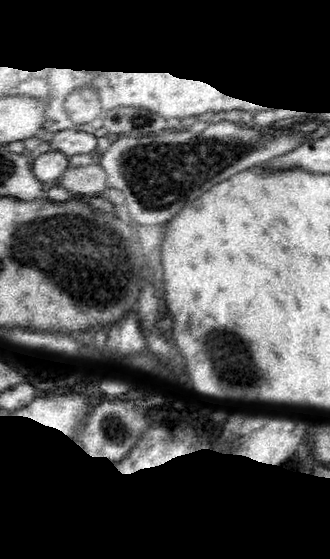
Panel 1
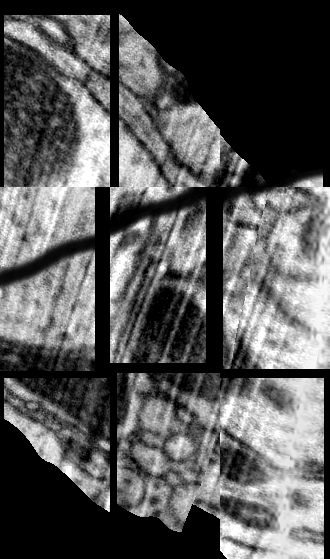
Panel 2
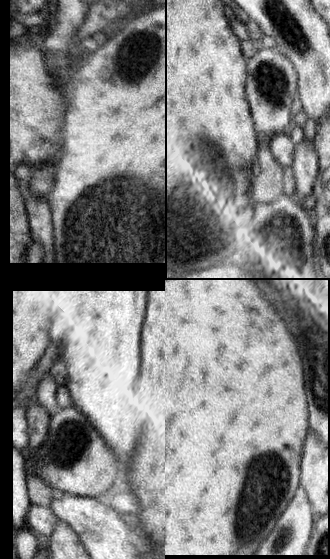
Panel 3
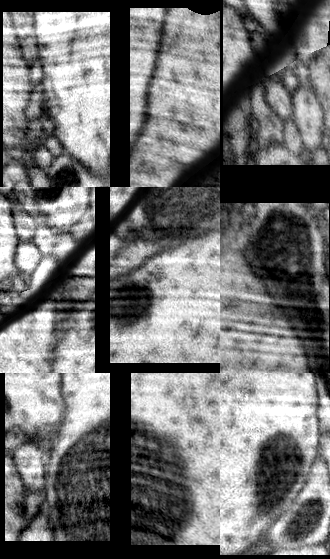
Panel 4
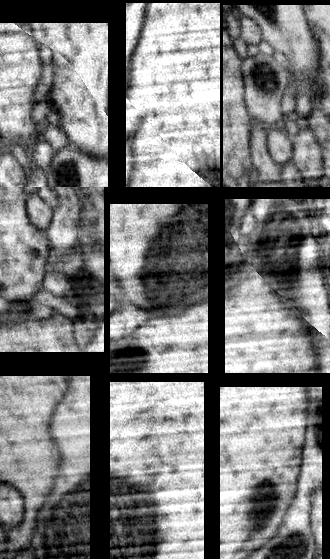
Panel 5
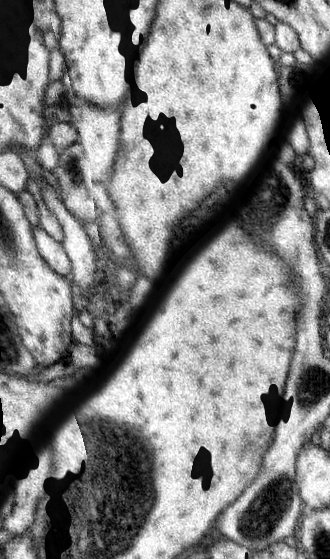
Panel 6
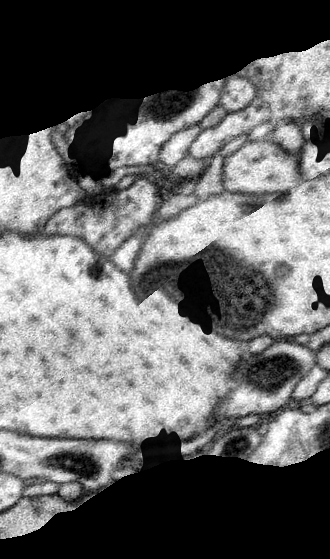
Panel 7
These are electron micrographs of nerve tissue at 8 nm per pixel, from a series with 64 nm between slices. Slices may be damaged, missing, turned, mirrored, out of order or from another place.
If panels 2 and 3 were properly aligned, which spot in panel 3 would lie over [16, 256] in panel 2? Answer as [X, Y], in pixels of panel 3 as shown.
[199, 436]

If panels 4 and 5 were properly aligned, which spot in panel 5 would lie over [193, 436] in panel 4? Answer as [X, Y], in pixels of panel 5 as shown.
[157, 481]

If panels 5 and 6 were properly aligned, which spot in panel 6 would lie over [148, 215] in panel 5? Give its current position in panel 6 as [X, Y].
[172, 187]

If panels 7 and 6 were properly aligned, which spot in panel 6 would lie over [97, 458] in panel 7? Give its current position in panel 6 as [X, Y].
[309, 375]

